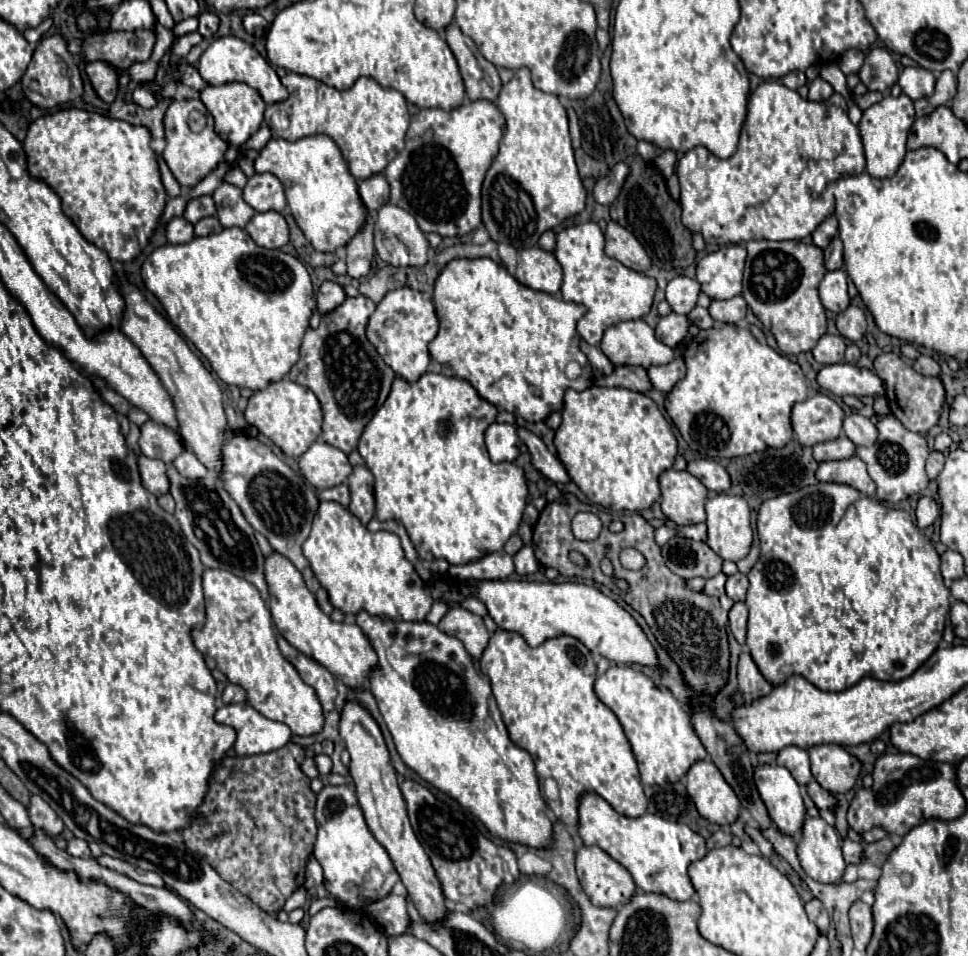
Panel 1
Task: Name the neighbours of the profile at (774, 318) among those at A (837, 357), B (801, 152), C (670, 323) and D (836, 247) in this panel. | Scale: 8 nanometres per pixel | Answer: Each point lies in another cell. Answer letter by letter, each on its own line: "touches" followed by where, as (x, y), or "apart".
A: touches (816, 343)
B: touches (772, 240)
C: apart
D: touches (823, 261)

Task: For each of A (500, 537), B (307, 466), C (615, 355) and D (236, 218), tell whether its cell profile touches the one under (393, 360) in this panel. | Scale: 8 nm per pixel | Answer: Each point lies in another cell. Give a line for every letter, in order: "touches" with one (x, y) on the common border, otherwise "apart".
A: touches (411, 381)
B: apart
C: apart
D: apart

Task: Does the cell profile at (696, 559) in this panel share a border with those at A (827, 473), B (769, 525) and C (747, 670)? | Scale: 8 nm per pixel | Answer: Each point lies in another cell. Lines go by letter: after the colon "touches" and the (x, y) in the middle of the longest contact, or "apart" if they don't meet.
A: apart
B: apart
C: apart

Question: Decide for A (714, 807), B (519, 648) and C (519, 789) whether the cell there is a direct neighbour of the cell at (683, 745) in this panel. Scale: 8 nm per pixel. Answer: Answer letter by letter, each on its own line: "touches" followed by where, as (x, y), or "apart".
A: touches (694, 763)
B: touches (622, 729)
C: apart

